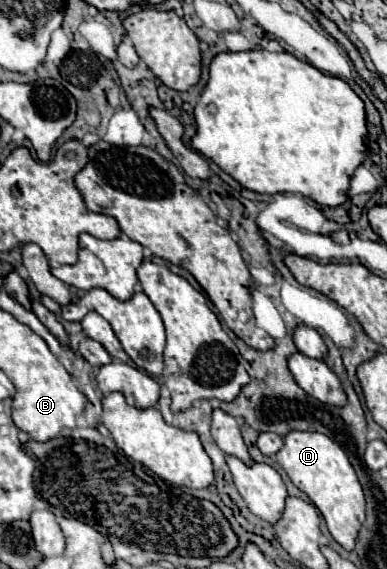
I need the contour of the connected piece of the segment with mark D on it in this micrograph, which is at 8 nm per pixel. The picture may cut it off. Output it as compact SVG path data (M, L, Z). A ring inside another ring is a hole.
M291 431L285 435L285 445L277 451L275 457L295 487L307 493L313 505L321 511L333 539L343 549L351 551L365 521L365 495L345 451L323 433Z

